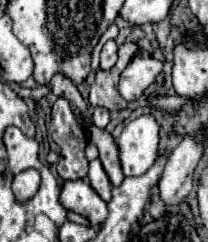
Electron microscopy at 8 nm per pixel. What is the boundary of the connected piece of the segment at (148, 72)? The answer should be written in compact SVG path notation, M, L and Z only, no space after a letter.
M135 57L127 69L121 73L119 93L125 101L137 101L143 97L145 89L163 71L163 63L155 57Z

